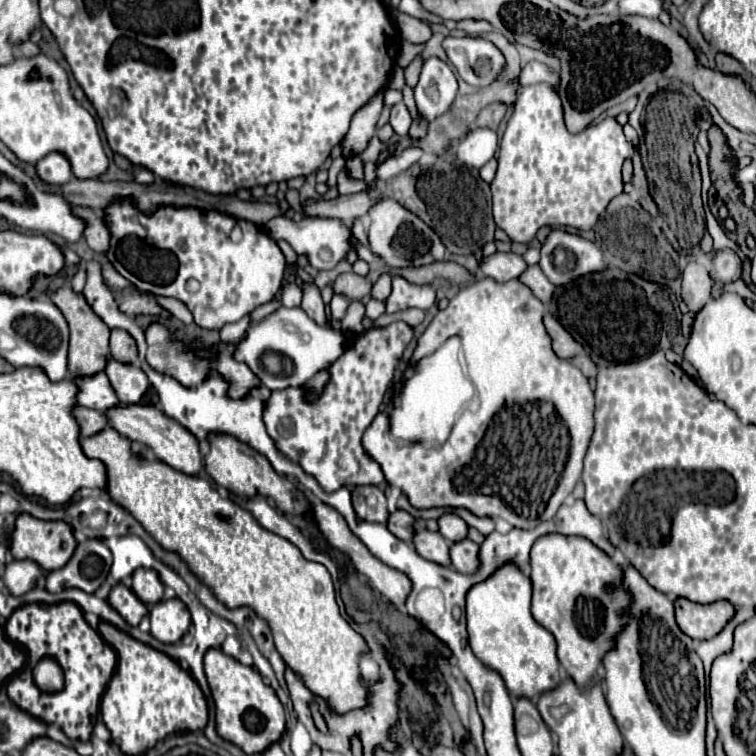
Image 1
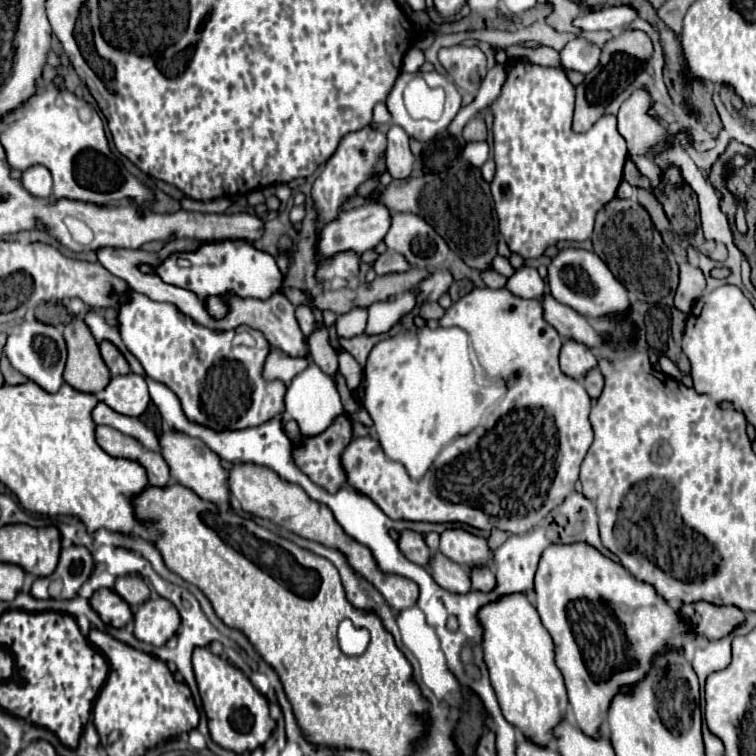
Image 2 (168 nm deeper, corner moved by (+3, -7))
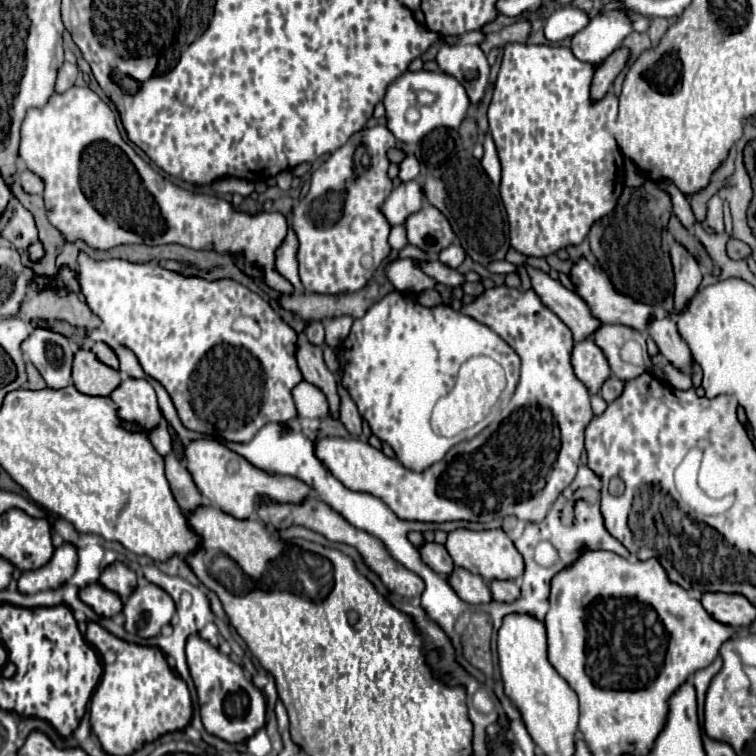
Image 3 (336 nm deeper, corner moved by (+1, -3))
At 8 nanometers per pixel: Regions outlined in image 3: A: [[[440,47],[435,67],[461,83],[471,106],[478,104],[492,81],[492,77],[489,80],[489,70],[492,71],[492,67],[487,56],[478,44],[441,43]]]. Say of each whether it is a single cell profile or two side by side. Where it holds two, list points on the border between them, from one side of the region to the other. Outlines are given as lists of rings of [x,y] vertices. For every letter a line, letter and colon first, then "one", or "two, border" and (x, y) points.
A: one

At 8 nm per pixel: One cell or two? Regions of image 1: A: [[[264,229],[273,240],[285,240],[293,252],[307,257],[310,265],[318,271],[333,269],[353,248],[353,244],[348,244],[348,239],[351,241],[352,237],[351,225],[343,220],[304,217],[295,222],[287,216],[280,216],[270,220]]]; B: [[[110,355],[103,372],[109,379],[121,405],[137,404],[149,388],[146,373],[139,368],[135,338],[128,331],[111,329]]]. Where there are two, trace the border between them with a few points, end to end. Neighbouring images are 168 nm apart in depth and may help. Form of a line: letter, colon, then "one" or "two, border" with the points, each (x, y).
A: one
B: two, border (110, 355), (119, 361), (137, 364)

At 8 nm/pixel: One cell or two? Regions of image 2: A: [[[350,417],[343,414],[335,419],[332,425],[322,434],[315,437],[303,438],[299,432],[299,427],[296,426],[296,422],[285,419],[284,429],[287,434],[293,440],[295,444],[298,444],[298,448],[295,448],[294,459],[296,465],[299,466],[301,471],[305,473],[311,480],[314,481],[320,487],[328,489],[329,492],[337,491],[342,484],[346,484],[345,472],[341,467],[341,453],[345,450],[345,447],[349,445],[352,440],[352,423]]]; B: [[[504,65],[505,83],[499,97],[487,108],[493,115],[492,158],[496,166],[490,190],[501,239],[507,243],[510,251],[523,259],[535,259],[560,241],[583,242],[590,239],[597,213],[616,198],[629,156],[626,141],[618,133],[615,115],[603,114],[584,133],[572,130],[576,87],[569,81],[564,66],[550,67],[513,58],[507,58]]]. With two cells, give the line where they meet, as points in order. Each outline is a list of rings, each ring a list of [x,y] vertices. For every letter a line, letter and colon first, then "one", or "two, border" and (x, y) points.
A: one
B: one

